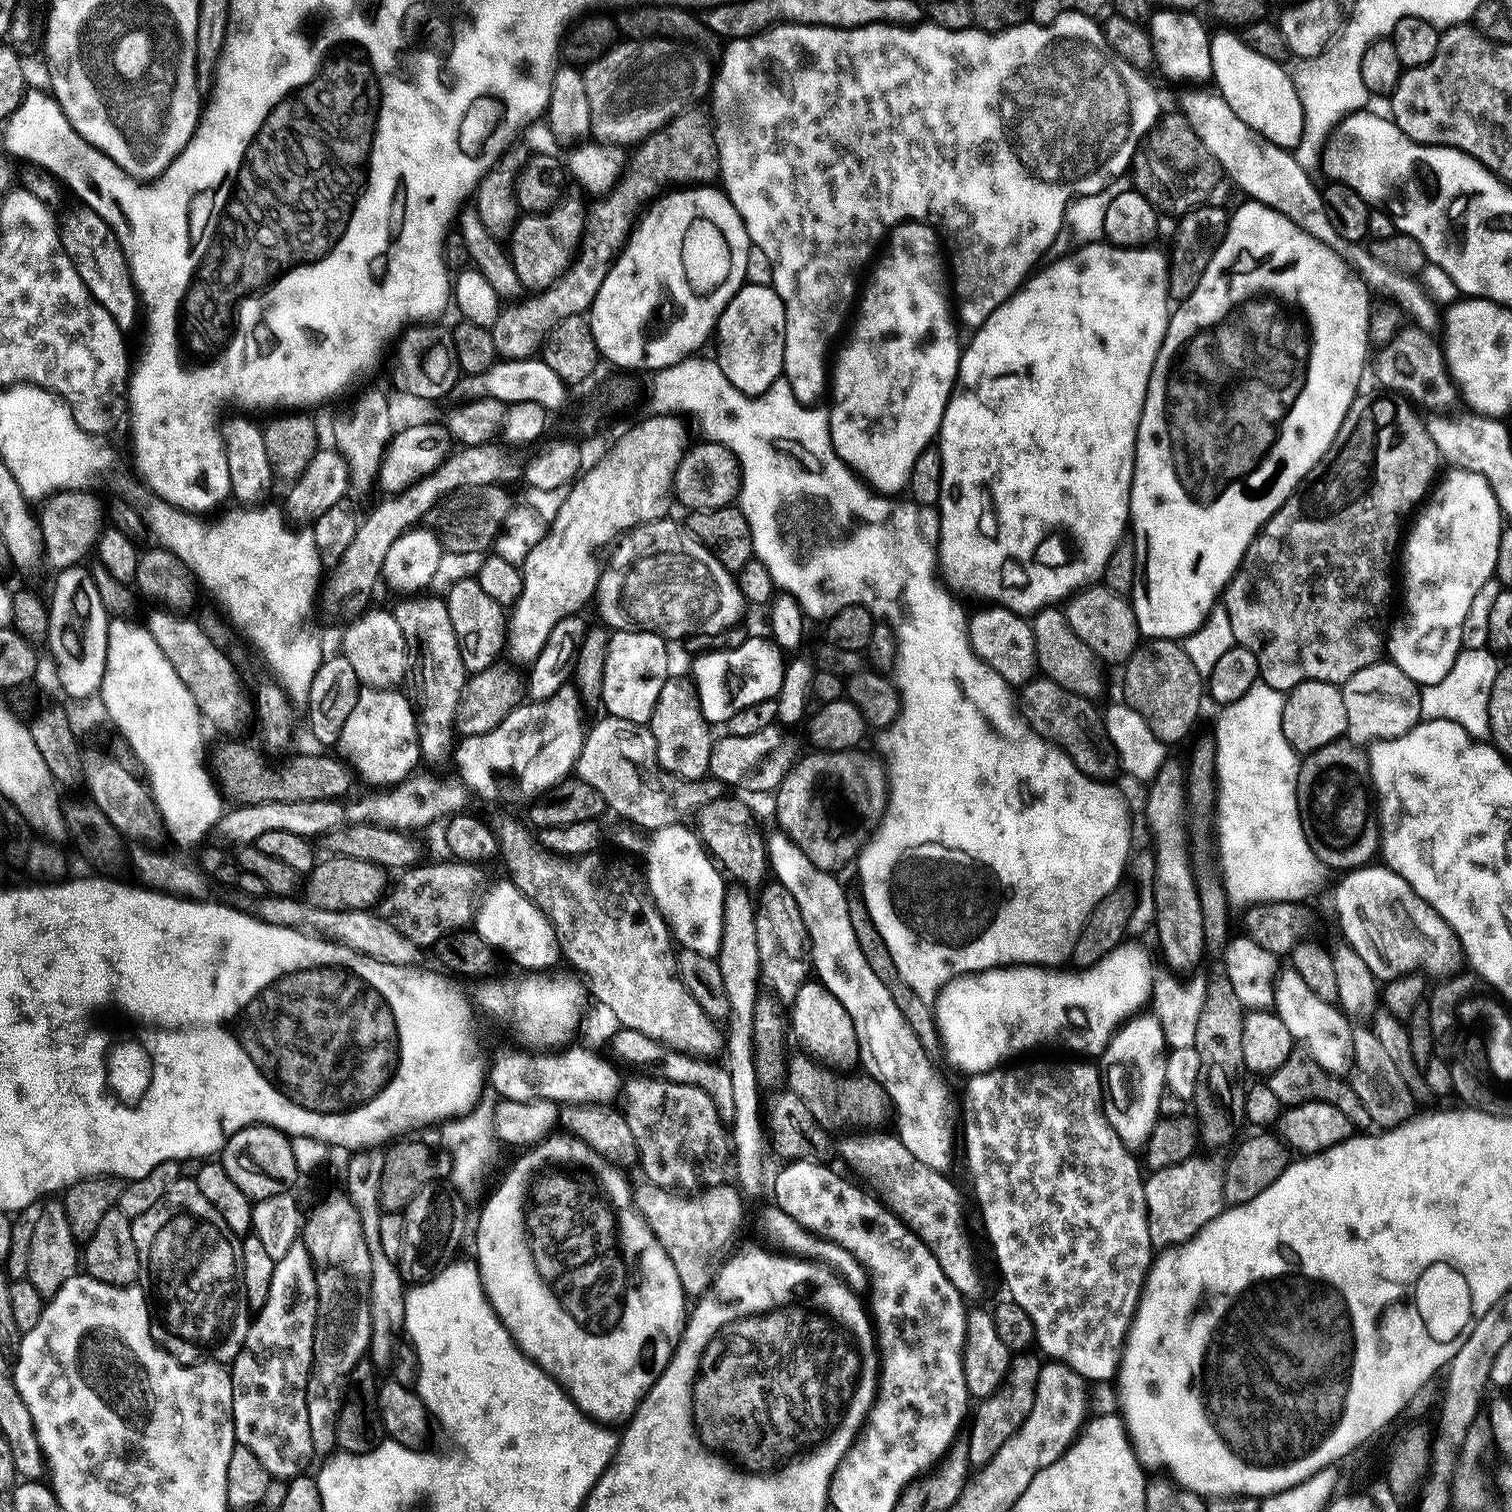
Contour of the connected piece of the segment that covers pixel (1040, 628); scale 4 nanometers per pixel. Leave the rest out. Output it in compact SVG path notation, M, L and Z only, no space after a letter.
M1056 606L1040 609L1044 616L1038 612L1035 613L1035 616L1040 619L1040 624L1034 620L1030 624L1033 642L1040 640L1036 645L1036 662L1044 660L1044 665L1039 668L1039 671L1045 677L1058 682L1058 686L1074 694L1089 698L1099 697L1101 692L1098 691L1098 686L1106 686L1106 676L1100 669L1102 661L1100 657L1092 653L1090 646L1086 646L1086 642L1082 642L1082 638L1078 638L1078 634L1074 634L1067 615L1061 609L1059 612L1058 609L1059 607Z

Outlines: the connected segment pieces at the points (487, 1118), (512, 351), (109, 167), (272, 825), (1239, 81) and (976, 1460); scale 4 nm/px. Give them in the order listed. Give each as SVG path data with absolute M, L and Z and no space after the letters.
M486 1084L482 1087L480 1099L471 1112L468 1112L466 1116L450 1118L439 1125L440 1142L452 1160L451 1187L466 1204L477 1199L478 1202L481 1199L484 1172L487 1170L494 1156L493 1152L500 1142L494 1126L494 1110L497 1109L499 1103L500 1097L496 1089L492 1085Z
M561 278L551 287L529 296L532 297L521 304L512 304L509 308L507 305L490 330L496 351L505 360L527 360L535 357L541 351L547 336L554 330L554 326L571 316L587 313L596 294L595 291L589 290L584 296L582 285L571 284L568 278Z
M25 91L24 100L7 117L12 128L4 128L4 131L9 135L11 151L15 152L18 159L29 160L45 168L50 175L65 180L69 190L81 200L80 204L92 209L94 200L114 190L114 186L128 175L106 153L80 137L61 111L59 102L47 91L44 92Z
M311 800L310 802L270 802L269 804L245 804L243 806L233 807L233 812L225 811L220 817L218 832L221 832L228 840L233 840L236 846L255 845L258 834L266 834L266 830L290 830L294 834L302 834L309 838L317 838L323 832L328 834L335 833L336 829L341 827L346 820L346 808L343 808L340 800Z
M1222 31L1209 37L1208 58L1217 91L1253 132L1277 149L1294 150L1303 136L1304 111L1293 77L1289 71L1287 74L1279 61L1264 58L1250 50L1235 31Z
M1035 1351L1015 1353L1008 1361L1008 1372L1000 1387L992 1395L983 1397L977 1403L980 1404L977 1408L975 1405L970 1416L972 1429L969 1430L966 1441L969 1465L983 1466L990 1458L994 1458L994 1454L998 1454L998 1450L1006 1446L1006 1442L1018 1431L1022 1422L1026 1422L1034 1406L1034 1394L1038 1390L1041 1367L1041 1357Z

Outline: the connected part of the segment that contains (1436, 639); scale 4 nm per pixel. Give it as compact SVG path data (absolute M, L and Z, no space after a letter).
M1448 470L1443 473L1442 479L1431 489L1430 495L1427 497L1426 503L1419 509L1420 517L1416 520L1416 525L1412 528L1412 533L1407 533L1406 544L1408 540L1408 589L1404 592L1404 604L1408 607L1408 628L1400 628L1391 637L1386 640L1386 652L1391 663L1397 664L1405 674L1418 686L1433 684L1442 678L1446 678L1446 674L1450 670L1450 666L1454 666L1456 656L1462 650L1460 639L1462 638L1462 621L1466 619L1466 614L1470 611L1470 602L1474 599L1474 594L1478 594L1478 589L1482 587L1482 582L1493 579L1496 571L1496 559L1498 558L1498 542L1502 531L1502 523L1500 524L1500 504L1496 501L1497 493L1491 487L1488 479L1482 473L1465 472L1463 470Z

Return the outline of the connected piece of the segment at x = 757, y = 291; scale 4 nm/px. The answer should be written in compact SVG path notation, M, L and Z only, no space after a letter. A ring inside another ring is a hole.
M745 283L724 307L714 336L720 339L715 353L718 366L740 392L747 396L761 396L775 380L781 379L786 346L786 310L775 288Z

